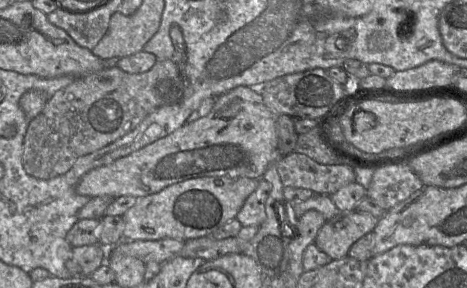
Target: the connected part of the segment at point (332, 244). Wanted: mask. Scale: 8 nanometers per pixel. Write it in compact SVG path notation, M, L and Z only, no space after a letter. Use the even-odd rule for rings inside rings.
M358 211L340 213L319 230L315 244L332 260L348 256L350 247L364 235L373 232L379 218Z

